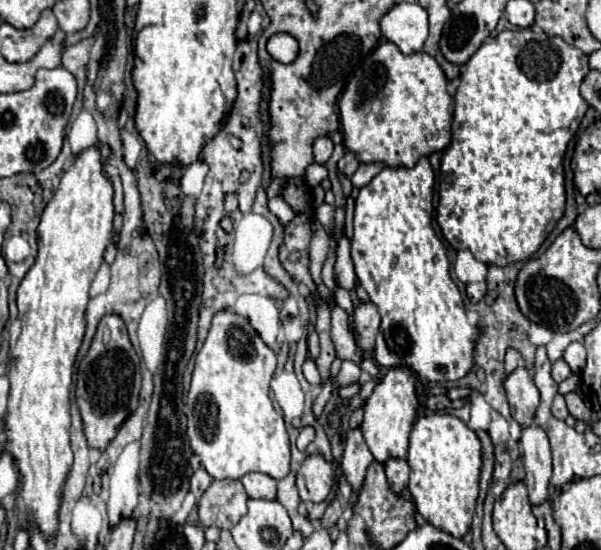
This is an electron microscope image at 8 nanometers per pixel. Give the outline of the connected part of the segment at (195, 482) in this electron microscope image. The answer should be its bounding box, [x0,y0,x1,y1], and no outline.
[190,468,214,498]

